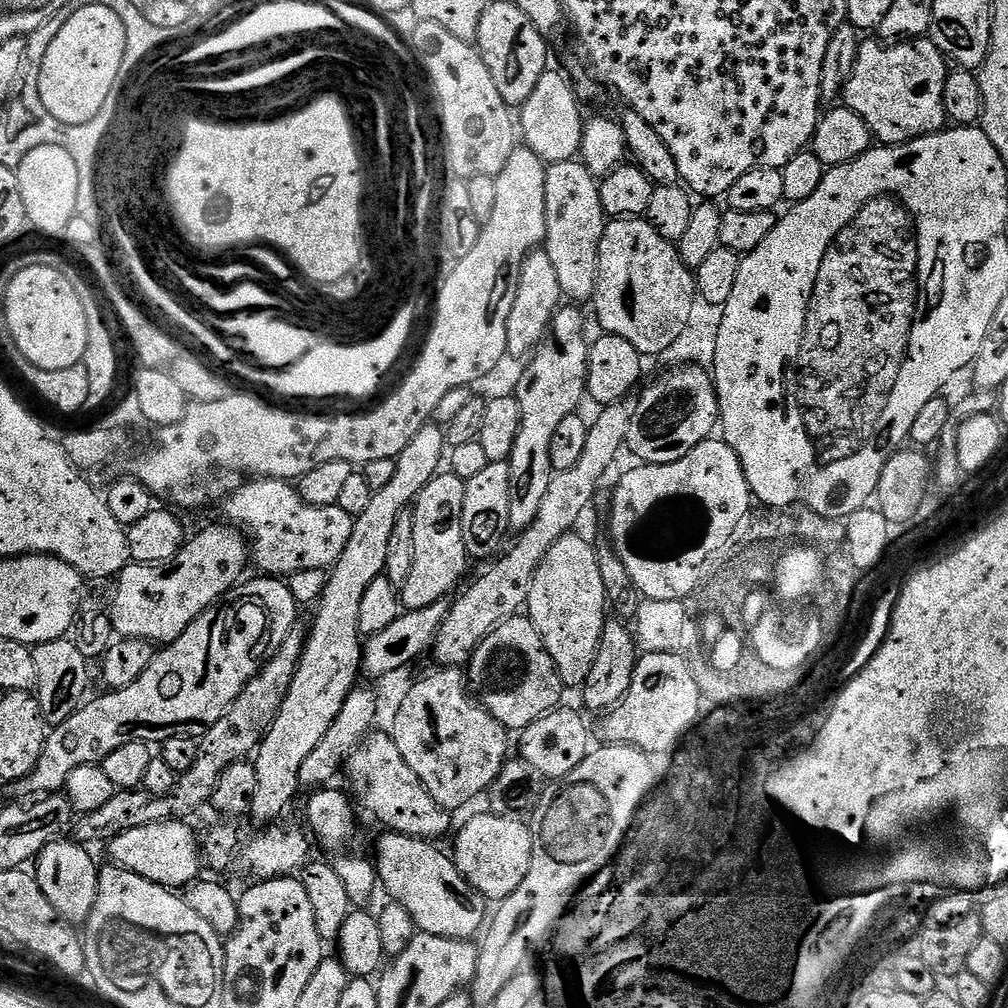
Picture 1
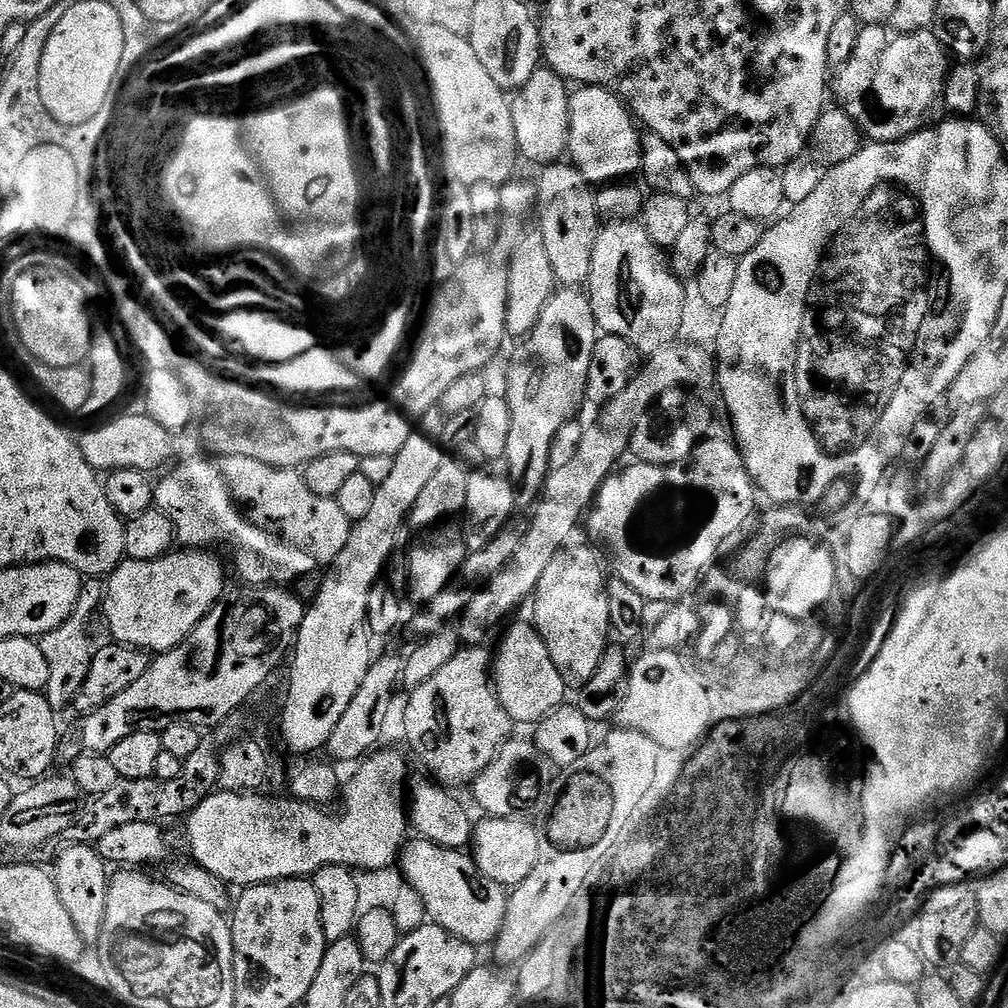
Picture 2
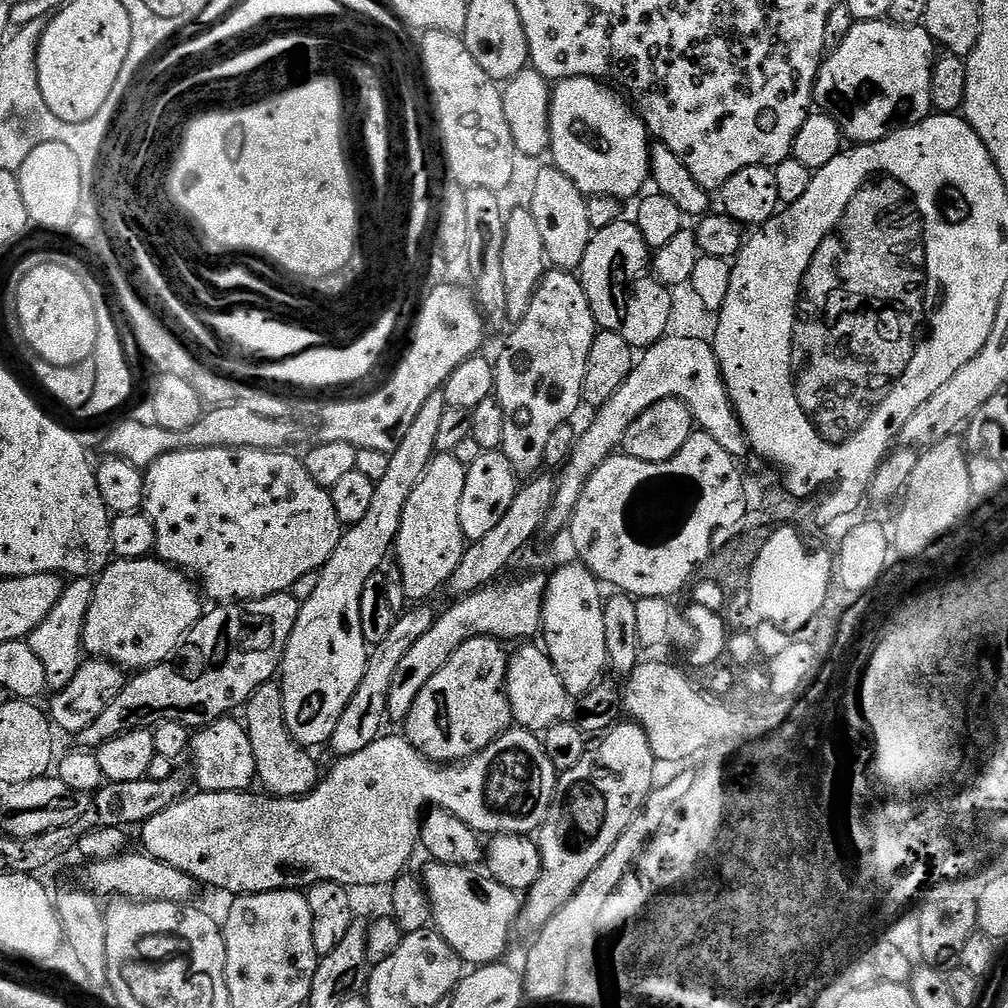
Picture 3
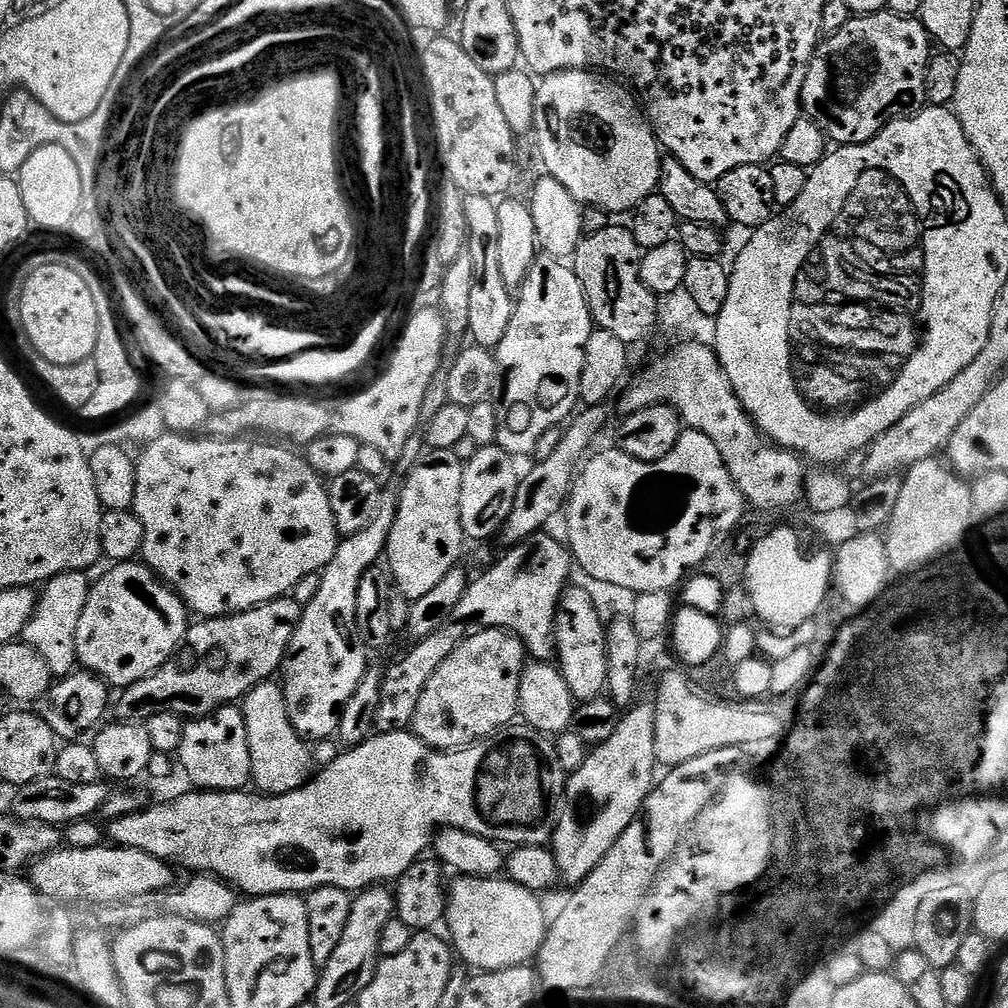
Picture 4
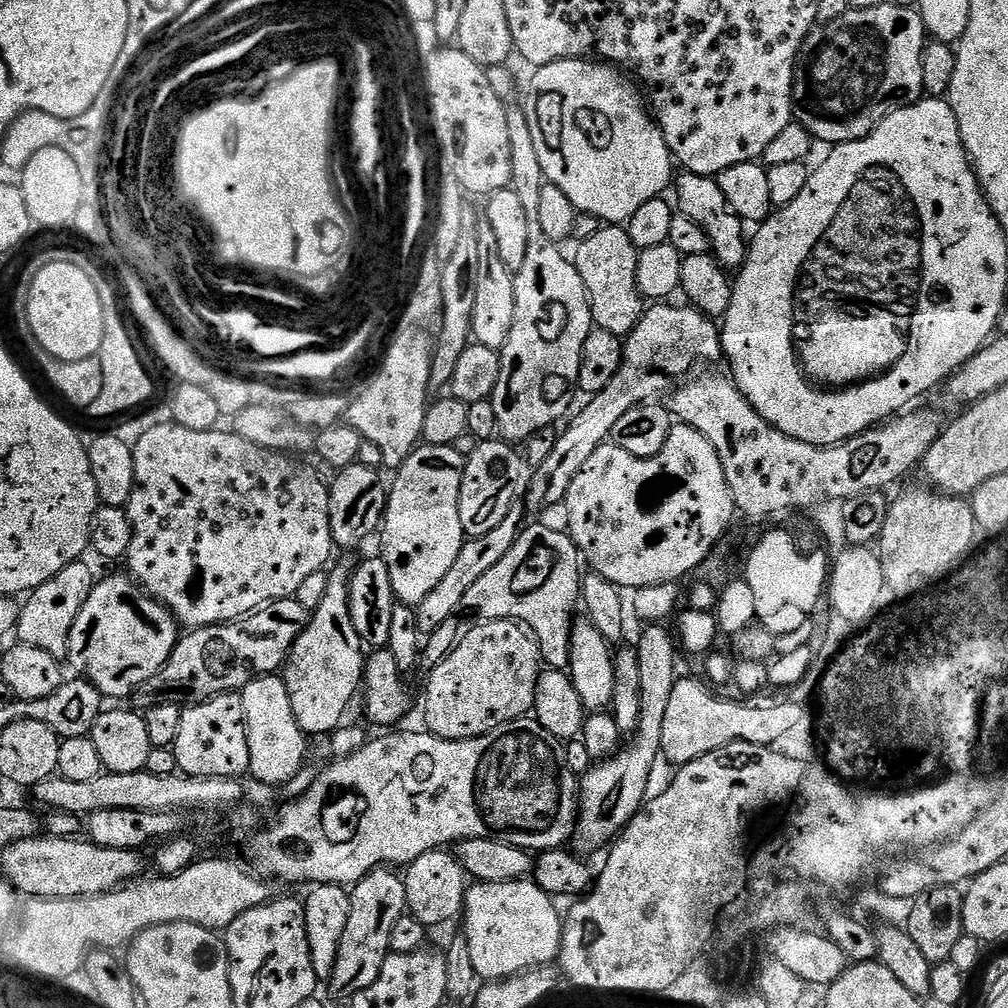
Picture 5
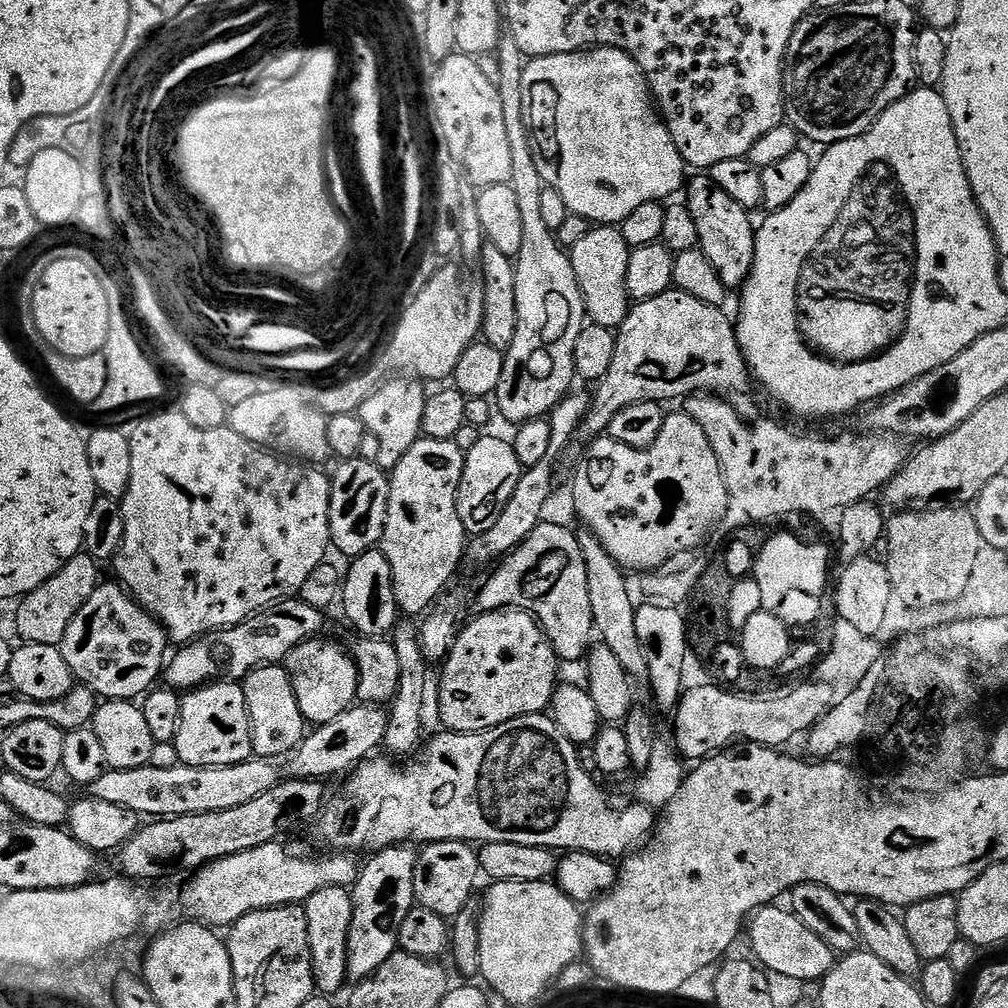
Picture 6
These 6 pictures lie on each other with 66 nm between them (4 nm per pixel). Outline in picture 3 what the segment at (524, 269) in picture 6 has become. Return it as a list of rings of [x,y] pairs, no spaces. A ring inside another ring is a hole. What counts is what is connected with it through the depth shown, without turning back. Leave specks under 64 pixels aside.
[[[548,270],[540,280],[538,290],[530,302],[530,310],[521,320],[515,321],[508,345],[494,360],[494,399],[502,406],[502,450],[514,466],[517,474],[536,474],[544,468],[544,455],[550,437],[558,426],[569,423],[584,398],[586,358],[590,358],[590,346],[594,342],[598,325],[590,310],[590,302],[579,279],[568,270]]]

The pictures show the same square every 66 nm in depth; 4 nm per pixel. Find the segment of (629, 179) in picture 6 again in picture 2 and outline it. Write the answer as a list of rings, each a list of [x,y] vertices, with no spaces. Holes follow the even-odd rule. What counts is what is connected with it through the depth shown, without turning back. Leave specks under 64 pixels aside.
[[[580,86],[569,95],[568,105],[570,126],[567,155],[589,184],[603,186],[632,178],[632,175],[640,172],[642,132],[628,111],[628,105],[615,92],[607,92],[605,88]]]

